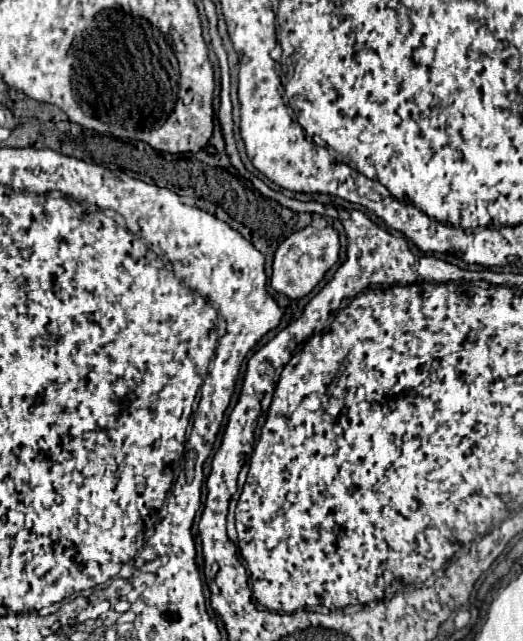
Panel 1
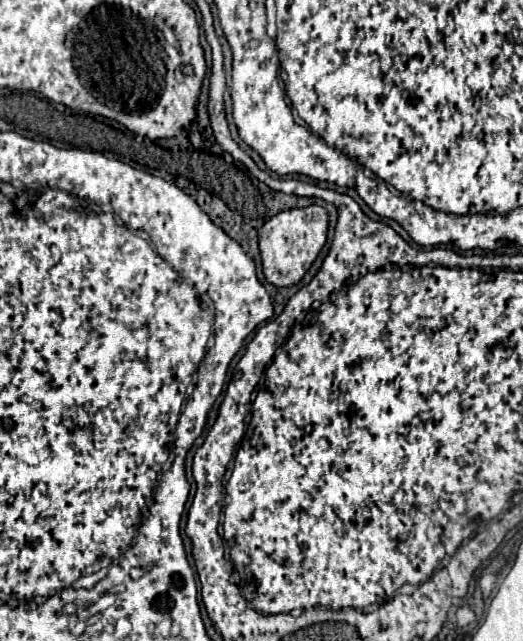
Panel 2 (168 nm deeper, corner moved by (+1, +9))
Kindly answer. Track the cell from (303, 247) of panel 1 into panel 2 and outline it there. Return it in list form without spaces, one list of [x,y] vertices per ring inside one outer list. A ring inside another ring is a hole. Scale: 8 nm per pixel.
[[[313,204],[307,208],[293,208],[279,212],[259,228],[259,250],[263,258],[263,274],[275,286],[293,286],[303,280],[311,264],[321,254],[327,242],[329,216],[325,208]]]

